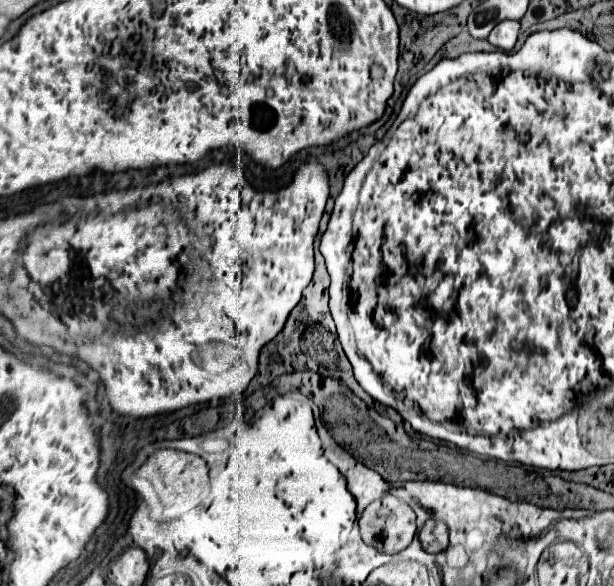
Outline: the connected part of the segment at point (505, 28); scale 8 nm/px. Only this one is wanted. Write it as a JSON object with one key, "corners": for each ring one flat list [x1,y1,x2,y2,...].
{"corners":[[506,20,494,26,494,30,488,36,488,42,494,44,500,50,512,50,516,40,518,40,518,30,520,30,520,22,516,20]]}

